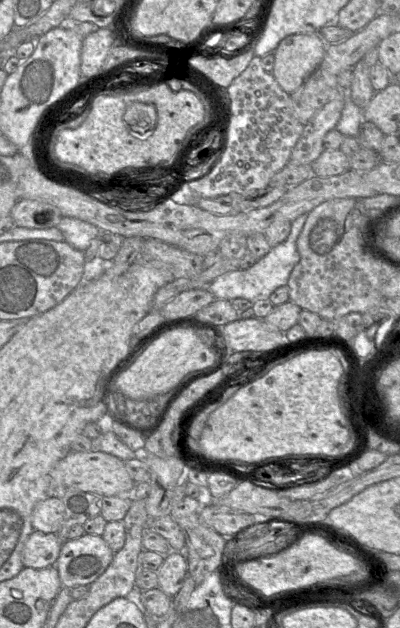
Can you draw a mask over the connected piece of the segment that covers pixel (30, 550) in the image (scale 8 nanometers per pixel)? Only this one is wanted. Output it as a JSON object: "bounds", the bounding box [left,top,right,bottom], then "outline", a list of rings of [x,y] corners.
{"bounds":[22,530,62,568],"outline":[[[33,530],[22,550],[23,566],[30,568],[55,566],[62,543],[56,533]]]}

